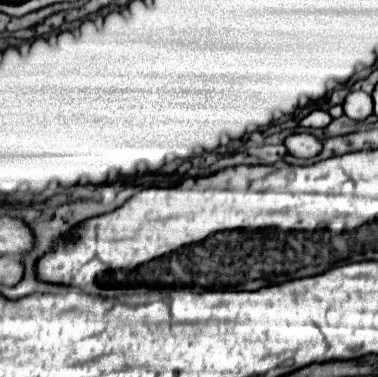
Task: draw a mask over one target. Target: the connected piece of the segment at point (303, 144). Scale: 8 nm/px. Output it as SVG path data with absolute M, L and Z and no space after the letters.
M307 132L287 136L285 146L287 146L289 154L293 154L295 158L313 158L323 150L323 142Z

